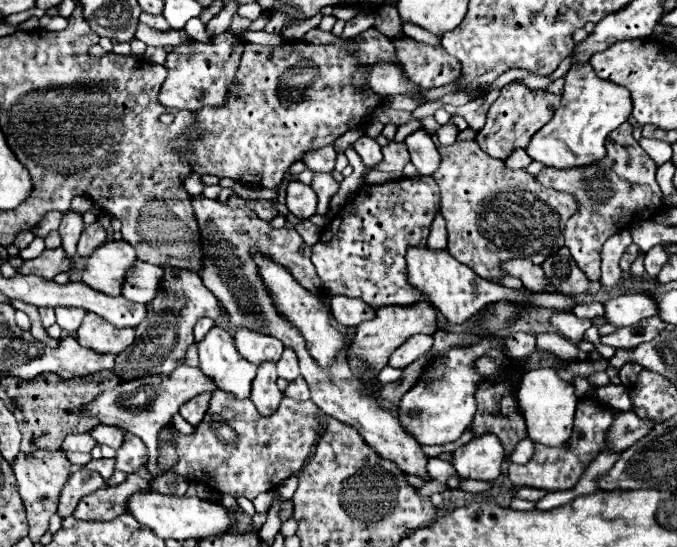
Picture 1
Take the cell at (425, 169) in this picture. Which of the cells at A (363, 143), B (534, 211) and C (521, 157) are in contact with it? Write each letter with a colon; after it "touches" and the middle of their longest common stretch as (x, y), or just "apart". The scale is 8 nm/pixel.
A: apart
B: touches (440, 158)
C: apart

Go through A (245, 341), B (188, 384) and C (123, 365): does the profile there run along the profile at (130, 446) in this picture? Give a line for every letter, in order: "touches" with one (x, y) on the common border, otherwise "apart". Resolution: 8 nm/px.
A: apart
B: touches (143, 444)
C: apart

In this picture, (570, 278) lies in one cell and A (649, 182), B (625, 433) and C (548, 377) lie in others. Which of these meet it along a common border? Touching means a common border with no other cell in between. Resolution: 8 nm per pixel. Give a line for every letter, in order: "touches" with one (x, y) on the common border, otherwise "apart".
A: touches (575, 262)
B: apart
C: apart

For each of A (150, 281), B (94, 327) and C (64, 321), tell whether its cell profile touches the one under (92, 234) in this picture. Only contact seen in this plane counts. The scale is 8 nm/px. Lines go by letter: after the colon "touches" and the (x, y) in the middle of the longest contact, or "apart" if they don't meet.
A: apart
B: apart
C: apart

